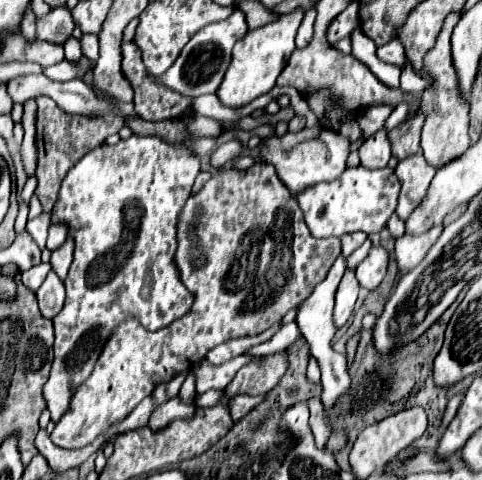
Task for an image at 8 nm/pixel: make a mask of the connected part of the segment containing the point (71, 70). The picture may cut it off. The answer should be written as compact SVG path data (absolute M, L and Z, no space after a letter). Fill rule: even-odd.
M85 55L79 61L67 61L63 59L57 65L51 65L47 69L43 69L43 73L53 79L53 81L69 81L69 79L81 79L87 77L93 71L93 63L91 59L87 59Z

